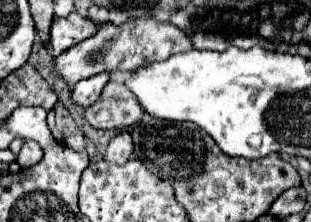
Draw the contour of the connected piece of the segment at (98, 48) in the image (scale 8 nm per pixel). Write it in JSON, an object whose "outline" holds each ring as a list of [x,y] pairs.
{"outline":[[[129,19],[123,25],[103,23],[93,37],[77,43],[75,47],[71,47],[63,55],[59,55],[55,69],[57,69],[57,75],[63,77],[63,81],[71,89],[77,81],[89,79],[103,71],[107,71],[107,73],[113,73],[117,69],[135,71],[135,67],[141,67],[141,63],[145,63],[149,59],[163,61],[175,53],[183,53],[183,51],[191,51],[191,49],[193,49],[193,45],[191,45],[189,37],[171,23],[159,23],[155,19]]]}

